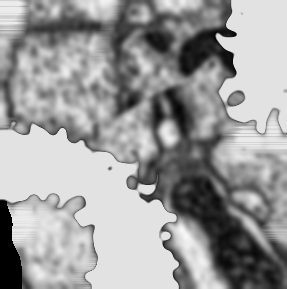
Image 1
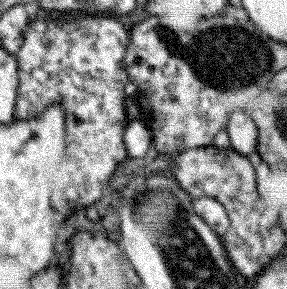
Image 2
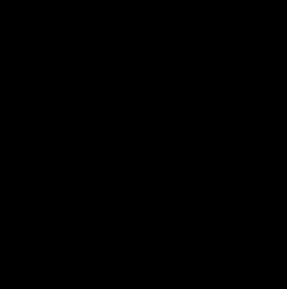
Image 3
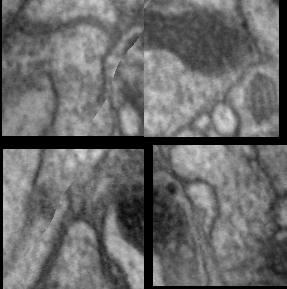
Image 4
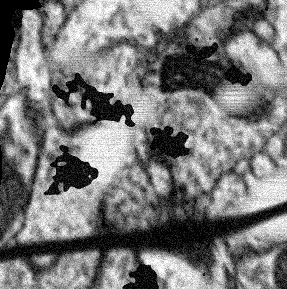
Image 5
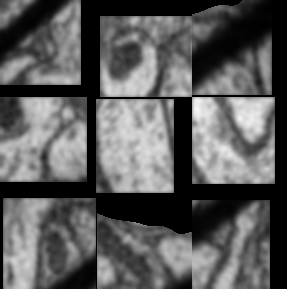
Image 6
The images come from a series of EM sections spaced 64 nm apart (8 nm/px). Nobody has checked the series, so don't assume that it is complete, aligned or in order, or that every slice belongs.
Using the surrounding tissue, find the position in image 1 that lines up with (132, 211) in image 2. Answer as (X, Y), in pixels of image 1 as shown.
(171, 205)

